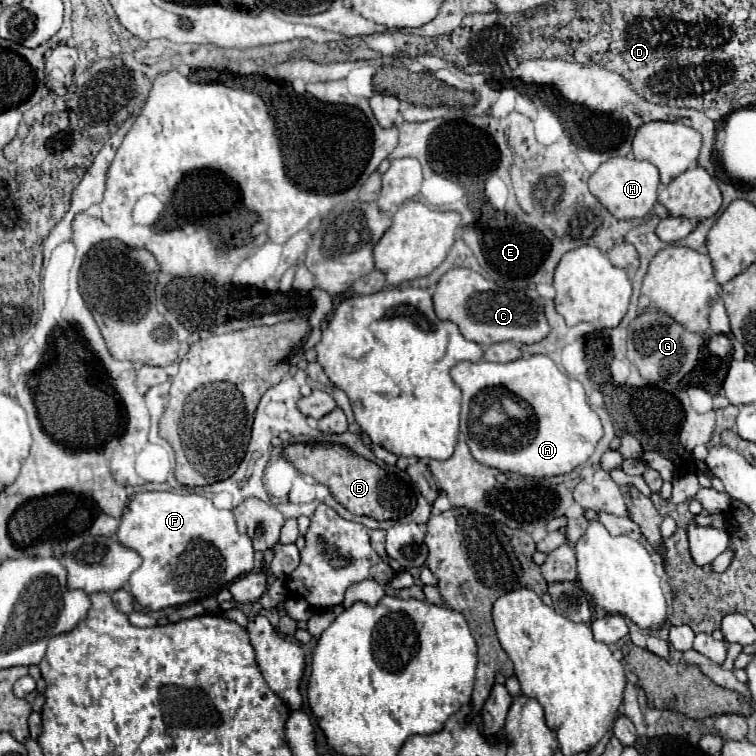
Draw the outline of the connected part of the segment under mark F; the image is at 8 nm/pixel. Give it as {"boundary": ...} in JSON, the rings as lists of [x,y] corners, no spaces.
{"boundary":[[[136,493],[122,513],[122,521],[116,535],[124,547],[136,551],[142,557],[142,565],[130,575],[128,585],[134,601],[148,611],[160,611],[174,605],[216,597],[230,581],[254,569],[252,539],[238,533],[232,511],[216,509],[208,497],[198,493]]]}

